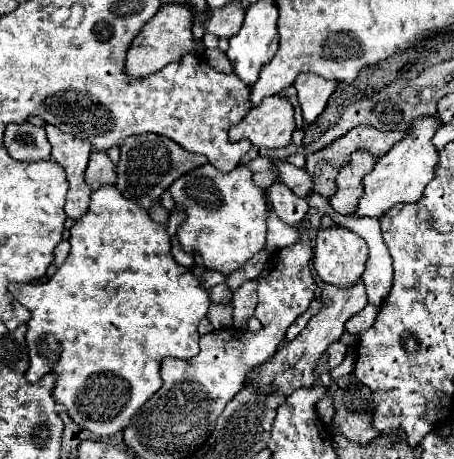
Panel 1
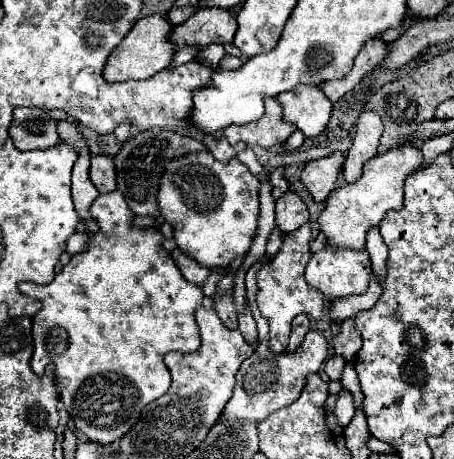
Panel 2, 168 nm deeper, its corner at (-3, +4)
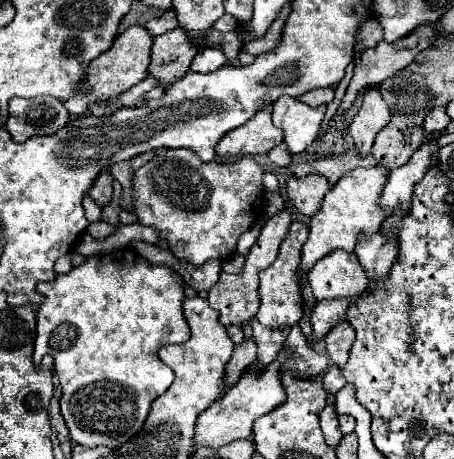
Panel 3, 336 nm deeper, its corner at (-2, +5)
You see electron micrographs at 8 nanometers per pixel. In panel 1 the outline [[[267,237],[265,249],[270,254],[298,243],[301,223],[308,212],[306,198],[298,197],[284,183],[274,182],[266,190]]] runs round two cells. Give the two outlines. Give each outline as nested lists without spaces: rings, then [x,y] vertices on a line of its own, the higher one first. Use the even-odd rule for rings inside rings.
[[[274,182],[266,190],[266,198],[269,199],[273,210],[283,223],[293,228],[300,228],[306,212],[308,203],[306,198],[298,197],[284,183]]]
[[[269,199],[267,200],[267,211],[267,237],[265,249],[267,249],[270,254],[273,254],[279,251],[279,249],[298,243],[300,228],[293,228],[283,223],[282,220],[277,217]]]

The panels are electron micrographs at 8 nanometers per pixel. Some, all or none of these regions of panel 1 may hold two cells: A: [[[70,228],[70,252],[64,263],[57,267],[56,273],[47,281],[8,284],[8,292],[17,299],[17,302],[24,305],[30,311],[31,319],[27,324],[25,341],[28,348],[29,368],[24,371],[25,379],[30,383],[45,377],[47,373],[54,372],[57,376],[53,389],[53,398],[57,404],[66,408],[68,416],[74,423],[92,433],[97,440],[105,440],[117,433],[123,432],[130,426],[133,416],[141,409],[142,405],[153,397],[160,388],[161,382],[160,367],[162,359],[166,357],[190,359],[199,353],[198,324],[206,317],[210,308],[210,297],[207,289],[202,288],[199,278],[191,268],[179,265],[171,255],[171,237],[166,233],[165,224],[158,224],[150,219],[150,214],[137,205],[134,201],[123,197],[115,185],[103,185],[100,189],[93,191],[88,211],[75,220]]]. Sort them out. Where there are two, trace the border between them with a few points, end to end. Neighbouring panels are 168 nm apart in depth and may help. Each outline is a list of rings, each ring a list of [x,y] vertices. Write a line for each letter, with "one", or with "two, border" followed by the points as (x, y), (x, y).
A: one

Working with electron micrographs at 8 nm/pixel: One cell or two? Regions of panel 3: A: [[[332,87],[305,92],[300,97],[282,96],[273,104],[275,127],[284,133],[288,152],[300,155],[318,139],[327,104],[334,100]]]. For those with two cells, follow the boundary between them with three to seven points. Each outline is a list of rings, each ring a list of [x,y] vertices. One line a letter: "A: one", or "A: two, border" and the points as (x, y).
A: two, border (296, 98), (311, 106), (323, 105), (325, 107)

